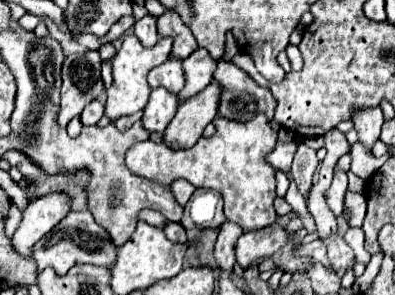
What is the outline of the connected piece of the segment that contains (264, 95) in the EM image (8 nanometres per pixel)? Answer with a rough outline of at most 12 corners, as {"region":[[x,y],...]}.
{"region":[[218,61],[222,85],[218,113],[250,121],[274,117],[274,97],[242,69]]}

